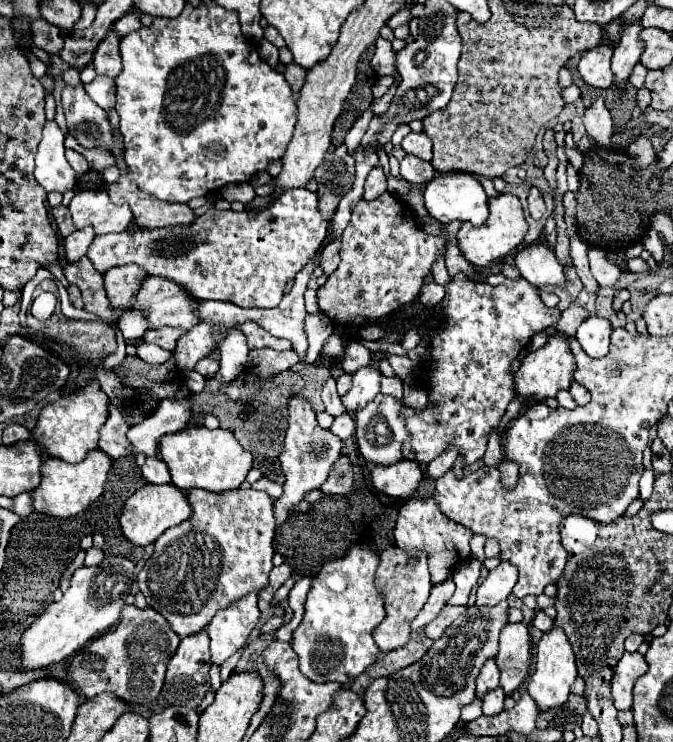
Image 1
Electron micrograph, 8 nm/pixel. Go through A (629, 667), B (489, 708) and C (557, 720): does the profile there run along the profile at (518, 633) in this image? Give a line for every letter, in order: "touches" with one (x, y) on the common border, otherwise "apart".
A: apart
B: touches (503, 690)
C: apart

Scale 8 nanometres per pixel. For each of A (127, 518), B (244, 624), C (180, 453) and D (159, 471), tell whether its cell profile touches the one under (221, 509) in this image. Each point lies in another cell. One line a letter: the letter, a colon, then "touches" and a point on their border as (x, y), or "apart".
A: touches (182, 521)
B: touches (230, 604)
C: touches (212, 491)
D: apart

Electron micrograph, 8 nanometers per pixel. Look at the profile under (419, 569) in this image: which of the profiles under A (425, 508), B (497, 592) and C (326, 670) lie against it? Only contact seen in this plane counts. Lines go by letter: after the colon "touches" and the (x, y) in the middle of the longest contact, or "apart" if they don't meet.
A: touches (416, 555)
B: apart
C: touches (382, 602)

